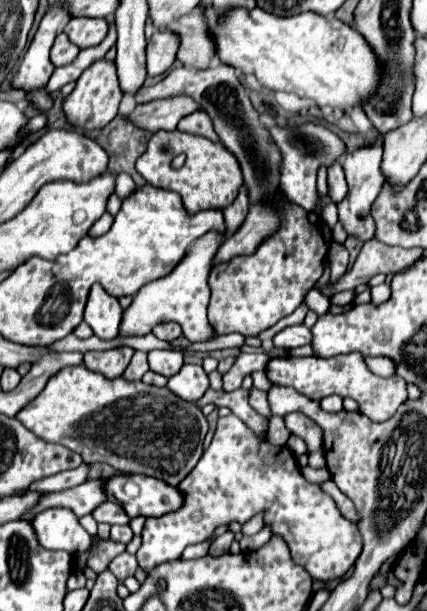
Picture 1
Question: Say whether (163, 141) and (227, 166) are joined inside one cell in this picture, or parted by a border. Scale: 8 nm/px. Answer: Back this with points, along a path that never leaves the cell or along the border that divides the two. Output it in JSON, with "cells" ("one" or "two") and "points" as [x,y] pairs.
{"cells":"one","points":[[218,153]]}

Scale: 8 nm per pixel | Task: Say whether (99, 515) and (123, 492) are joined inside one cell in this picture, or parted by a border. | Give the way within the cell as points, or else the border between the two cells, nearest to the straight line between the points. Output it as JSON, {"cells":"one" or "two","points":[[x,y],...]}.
{"cells":"two","points":[[108,500],[116,501],[119,504],[119,507],[122,507],[123,511],[126,512],[126,514],[131,519]]}

